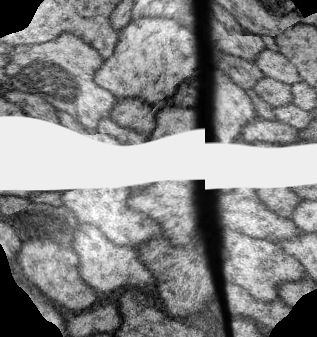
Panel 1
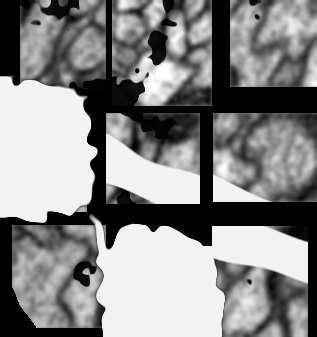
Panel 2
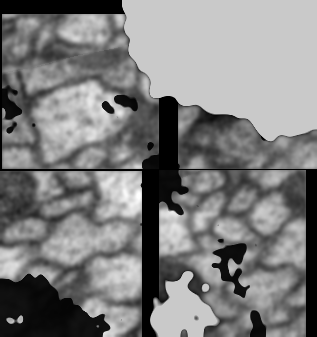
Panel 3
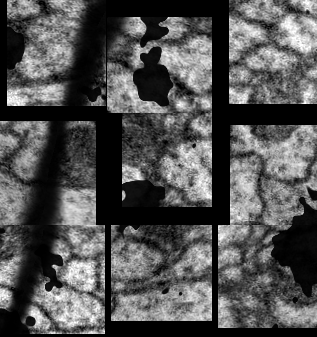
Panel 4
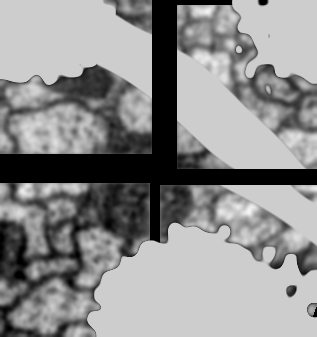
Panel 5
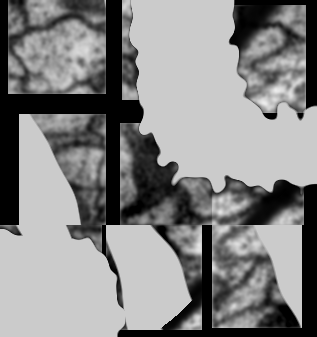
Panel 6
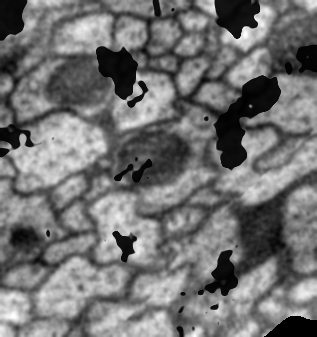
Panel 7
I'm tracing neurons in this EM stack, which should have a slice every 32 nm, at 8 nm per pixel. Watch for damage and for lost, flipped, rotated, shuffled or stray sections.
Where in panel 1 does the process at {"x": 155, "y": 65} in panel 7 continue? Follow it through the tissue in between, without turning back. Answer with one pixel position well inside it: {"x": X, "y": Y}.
{"x": 264, "y": 110}

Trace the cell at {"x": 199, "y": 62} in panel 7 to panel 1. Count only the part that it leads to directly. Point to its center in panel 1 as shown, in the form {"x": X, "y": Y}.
{"x": 277, "y": 133}

